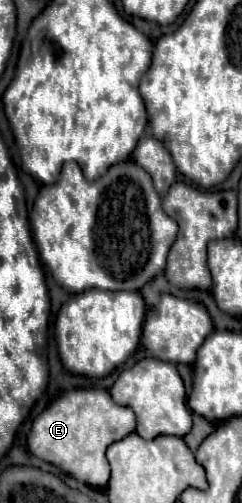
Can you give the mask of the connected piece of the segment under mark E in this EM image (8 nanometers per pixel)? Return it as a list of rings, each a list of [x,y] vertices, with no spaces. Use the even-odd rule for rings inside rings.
[[[74,389],[64,393],[34,419],[26,441],[30,453],[42,461],[60,467],[64,473],[82,483],[92,487],[106,487],[110,479],[106,447],[130,435],[134,427],[134,411],[114,403],[106,389]]]

